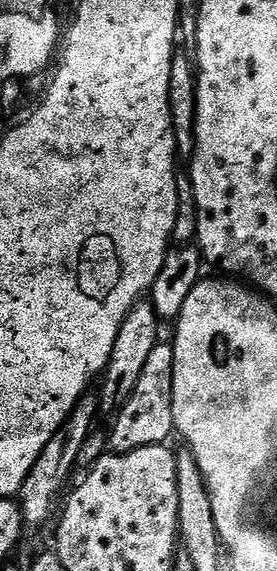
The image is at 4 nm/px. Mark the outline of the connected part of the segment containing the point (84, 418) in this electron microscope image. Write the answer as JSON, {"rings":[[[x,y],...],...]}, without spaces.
{"rings":[[[94,393],[83,395],[81,401],[74,406],[74,411],[64,421],[62,428],[52,437],[52,441],[44,445],[44,453],[36,457],[36,465],[32,465],[21,491],[16,496],[22,509],[22,518],[29,526],[31,523],[32,526],[38,527],[41,523],[49,521],[50,514],[54,511],[54,498],[67,490],[66,482],[69,481],[74,467],[79,466],[80,449],[84,449],[84,441],[92,433],[93,427],[90,426],[99,415],[99,396]]]}

